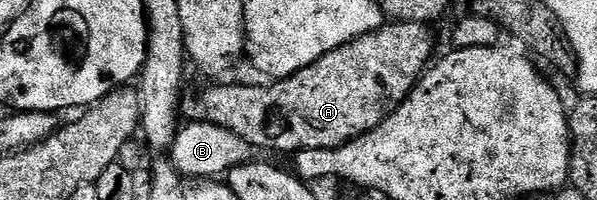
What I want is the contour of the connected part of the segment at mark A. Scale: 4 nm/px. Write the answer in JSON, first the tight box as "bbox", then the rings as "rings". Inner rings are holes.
{"bbox":[181,20,435,156],"rings":[[[391,20],[380,26],[379,29],[369,32],[360,38],[355,38],[349,44],[345,44],[325,56],[321,56],[321,60],[317,60],[312,66],[301,68],[296,74],[290,74],[287,78],[281,78],[267,84],[271,86],[211,86],[208,90],[201,91],[196,98],[184,97],[181,102],[181,110],[188,119],[217,124],[221,128],[241,136],[241,140],[245,140],[253,148],[259,149],[260,146],[263,150],[276,150],[277,153],[287,154],[287,156],[294,155],[296,150],[316,150],[317,148],[333,148],[336,150],[339,146],[346,144],[346,142],[351,142],[365,132],[380,126],[411,95],[411,89],[419,83],[420,78],[423,77],[429,63],[432,61],[431,53],[435,50],[435,38],[431,35],[431,30],[432,27],[430,25],[422,22],[397,22]]]}

